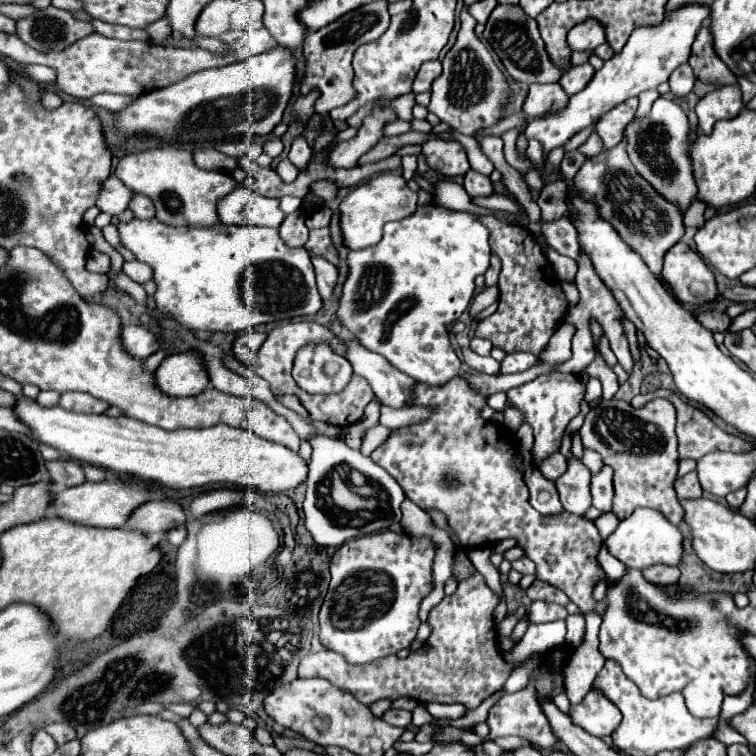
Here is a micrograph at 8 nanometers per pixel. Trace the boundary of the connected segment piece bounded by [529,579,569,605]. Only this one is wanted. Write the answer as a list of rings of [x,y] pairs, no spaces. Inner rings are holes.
[[[539,579],[533,581],[529,599],[533,599],[533,601],[535,601],[535,599],[553,601],[553,603],[559,603],[559,605],[567,605],[567,601],[569,601],[569,597],[567,597],[563,591],[559,591],[557,587],[551,587],[549,583],[543,583],[543,581],[539,581]]]

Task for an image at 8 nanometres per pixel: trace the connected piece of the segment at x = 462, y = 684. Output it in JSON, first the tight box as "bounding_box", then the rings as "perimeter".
{"bounding_box":[299,571,521,711],"perimeter":[[[477,571],[463,581],[467,582],[465,589],[457,589],[457,593],[445,597],[437,609],[429,611],[431,637],[425,641],[425,647],[413,651],[407,659],[389,655],[365,665],[353,665],[341,655],[325,649],[301,661],[299,677],[331,679],[337,687],[347,687],[365,705],[379,699],[395,701],[399,697],[409,697],[425,703],[461,703],[465,711],[479,707],[481,701],[503,691],[505,681],[521,663],[507,663],[497,647],[493,611],[499,605],[499,597],[487,587]]]}

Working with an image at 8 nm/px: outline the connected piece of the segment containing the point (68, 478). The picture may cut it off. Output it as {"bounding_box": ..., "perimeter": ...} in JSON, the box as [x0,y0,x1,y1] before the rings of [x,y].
{"bounding_box":[45,459,85,487],"perimeter":[[[73,459],[45,461],[45,467],[47,467],[53,483],[59,487],[75,487],[75,485],[81,485],[85,481],[81,465],[75,463]]]}

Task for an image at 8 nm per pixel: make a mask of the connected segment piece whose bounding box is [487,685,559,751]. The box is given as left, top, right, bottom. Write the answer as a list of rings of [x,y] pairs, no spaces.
[[[533,685],[525,687],[525,689],[520,691],[515,691],[515,693],[505,693],[497,699],[497,703],[491,707],[489,711],[489,717],[487,717],[487,725],[491,727],[491,739],[497,739],[501,735],[497,733],[515,733],[523,739],[527,739],[533,747],[537,749],[545,749],[545,751],[551,751],[559,739],[555,737],[545,713],[543,713],[543,707],[539,703],[539,697],[537,697],[536,689]]]

